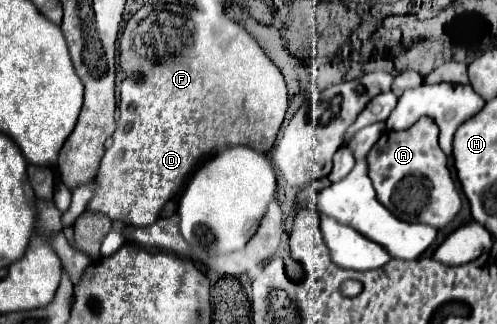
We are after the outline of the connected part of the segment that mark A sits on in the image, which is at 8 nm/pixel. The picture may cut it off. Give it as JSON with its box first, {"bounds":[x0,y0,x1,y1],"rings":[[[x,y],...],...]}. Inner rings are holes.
{"bounds":[367,116,461,230],"rings":[[[423,116],[409,130],[385,132],[381,140],[371,148],[367,162],[369,162],[369,178],[377,192],[377,200],[391,214],[395,214],[405,222],[429,224],[441,230],[447,224],[451,224],[453,218],[461,212],[461,196],[447,168],[447,156],[439,148],[437,136],[439,128],[435,120]],[[413,176],[417,176],[417,180],[421,182],[421,190],[403,186],[403,182]]]}

